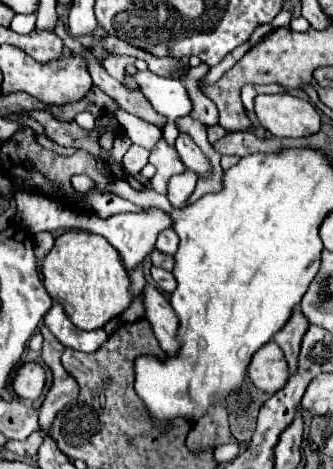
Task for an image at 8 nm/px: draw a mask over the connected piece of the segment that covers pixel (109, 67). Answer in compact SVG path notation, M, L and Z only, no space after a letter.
M108 56L108 58L104 58L104 62L102 62L102 66L106 68L106 72L112 76L112 78L116 78L120 84L122 84L122 80L124 80L124 66L126 64L134 64L134 58L132 56Z

